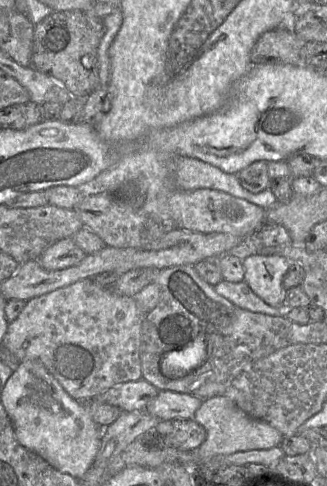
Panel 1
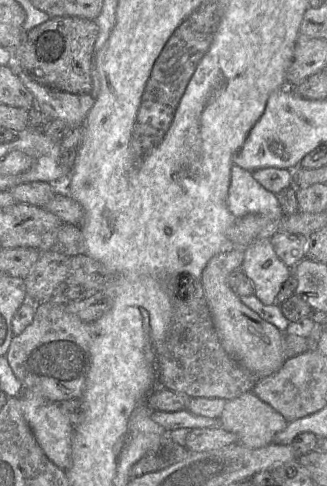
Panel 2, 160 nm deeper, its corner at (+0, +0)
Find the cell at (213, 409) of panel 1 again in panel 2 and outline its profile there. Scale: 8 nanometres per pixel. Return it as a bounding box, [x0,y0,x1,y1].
[219,391,287,449]

